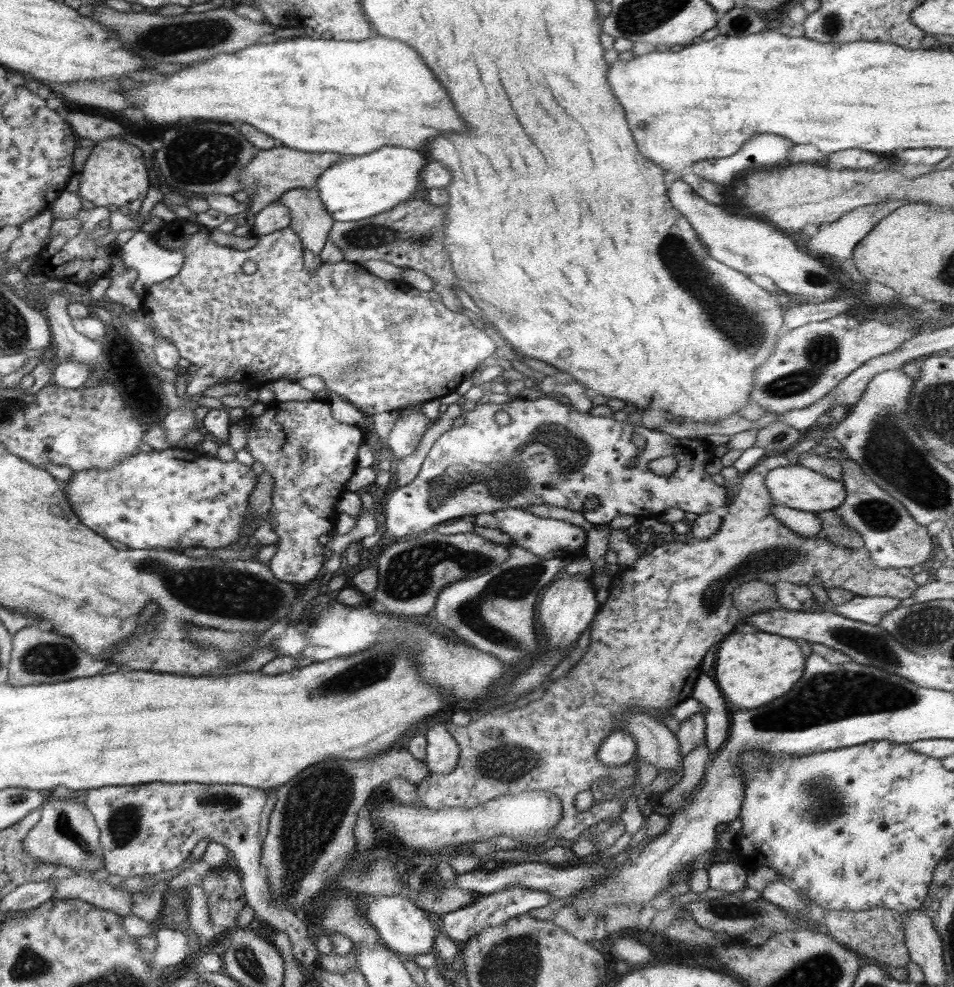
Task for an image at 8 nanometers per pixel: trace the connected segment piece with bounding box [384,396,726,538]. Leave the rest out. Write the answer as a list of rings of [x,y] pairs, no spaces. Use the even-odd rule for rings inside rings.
[[[544,396],[538,397],[537,400],[515,397],[510,402],[505,402],[504,404],[479,402],[475,409],[465,412],[463,415],[465,417],[465,422],[463,424],[452,427],[446,432],[443,432],[443,434],[438,437],[438,440],[432,445],[432,448],[429,450],[427,457],[424,459],[424,462],[420,467],[419,473],[416,475],[416,478],[410,484],[406,484],[406,486],[400,486],[389,490],[384,507],[384,515],[386,517],[387,531],[392,536],[400,538],[402,536],[408,536],[408,534],[413,535],[424,533],[428,530],[435,529],[440,525],[440,522],[450,520],[451,518],[466,516],[466,514],[474,515],[480,513],[492,513],[497,510],[504,510],[506,507],[523,509],[531,504],[550,504],[550,506],[558,506],[560,508],[568,508],[570,510],[575,510],[576,512],[582,512],[584,518],[594,525],[608,524],[617,516],[622,516],[624,514],[632,514],[632,516],[635,516],[638,520],[644,517],[658,517],[669,508],[680,508],[680,510],[684,510],[684,512],[694,512],[694,514],[697,515],[717,511],[722,512],[725,509],[726,487],[716,485],[714,481],[712,481],[711,475],[705,471],[705,464],[708,463],[710,459],[714,458],[714,446],[709,444],[705,438],[684,437],[679,439],[659,429],[648,429],[642,425],[631,425],[627,421],[616,421],[615,419],[612,419],[612,415],[602,417],[593,416],[586,412],[579,412],[572,407],[570,403],[562,403],[558,400]],[[500,410],[502,410],[502,412],[507,412],[510,416],[511,422],[505,426],[496,423],[496,420],[494,419],[494,414],[500,412]],[[634,432],[640,434],[640,436],[644,436],[646,441],[644,448],[637,448],[634,443],[632,443],[632,434],[634,434]],[[661,456],[674,456],[678,461],[678,467],[672,475],[660,476],[652,473],[652,471],[648,469],[648,462],[656,460],[656,458],[660,458]],[[591,496],[600,500],[600,507],[594,510],[585,510],[584,501]]]

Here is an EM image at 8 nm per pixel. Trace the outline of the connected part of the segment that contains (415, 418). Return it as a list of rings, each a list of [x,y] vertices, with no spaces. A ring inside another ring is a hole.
[[[411,410],[407,414],[400,414],[390,431],[386,446],[391,450],[393,459],[398,462],[410,456],[429,427],[429,420],[421,411]]]

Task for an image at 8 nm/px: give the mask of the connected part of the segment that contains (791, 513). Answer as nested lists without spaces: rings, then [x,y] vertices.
[[[784,505],[771,506],[770,512],[786,528],[790,528],[792,532],[796,532],[798,536],[804,538],[818,537],[822,533],[823,527],[817,513],[806,512]]]

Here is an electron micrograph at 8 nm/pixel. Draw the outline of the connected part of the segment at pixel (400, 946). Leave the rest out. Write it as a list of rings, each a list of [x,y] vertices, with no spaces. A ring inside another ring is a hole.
[[[376,896],[368,900],[365,907],[368,920],[378,931],[384,942],[394,951],[408,956],[433,953],[436,926],[428,919],[428,912],[417,907],[409,898],[396,896]]]

